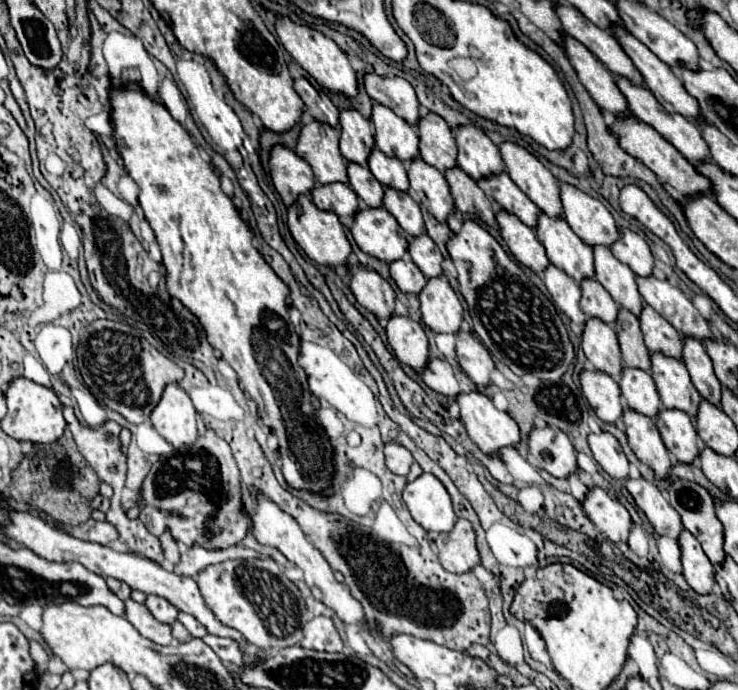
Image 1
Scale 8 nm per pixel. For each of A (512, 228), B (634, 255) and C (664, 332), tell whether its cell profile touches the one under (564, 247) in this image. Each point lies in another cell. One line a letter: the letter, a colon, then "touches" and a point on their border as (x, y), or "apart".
A: touches (542, 245)
B: apart
C: apart

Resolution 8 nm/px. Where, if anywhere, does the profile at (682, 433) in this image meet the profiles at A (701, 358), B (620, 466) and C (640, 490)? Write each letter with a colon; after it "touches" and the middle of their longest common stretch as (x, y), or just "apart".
A: apart
B: apart
C: apart

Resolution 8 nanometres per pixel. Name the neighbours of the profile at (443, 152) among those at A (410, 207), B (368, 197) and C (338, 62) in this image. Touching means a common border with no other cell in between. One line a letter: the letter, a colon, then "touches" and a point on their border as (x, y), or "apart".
A: apart
B: apart
C: apart

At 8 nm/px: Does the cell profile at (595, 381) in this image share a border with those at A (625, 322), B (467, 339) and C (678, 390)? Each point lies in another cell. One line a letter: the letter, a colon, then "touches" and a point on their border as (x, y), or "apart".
A: apart
B: apart
C: apart

